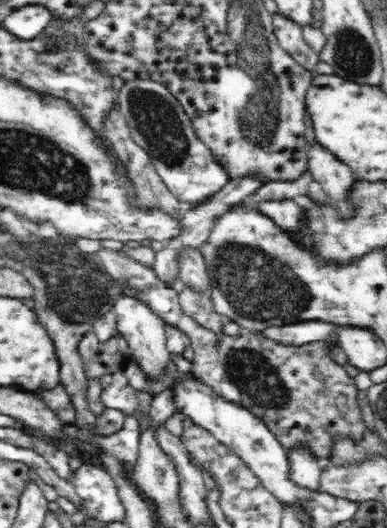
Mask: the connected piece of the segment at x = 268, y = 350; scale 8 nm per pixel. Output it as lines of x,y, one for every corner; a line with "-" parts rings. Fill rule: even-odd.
103,248
98,255
113,279
121,277
130,285
135,284
141,290
140,301
190,337
190,347
195,352
191,362
194,376
224,399
261,417
288,452
304,450
316,461
324,462
332,456
336,440
363,443
368,430
362,417
358,389
344,368
328,357
325,341
294,346
262,338
256,332
240,336
214,334
184,313
179,295
174,289
164,287
151,267
142,265
121,250

